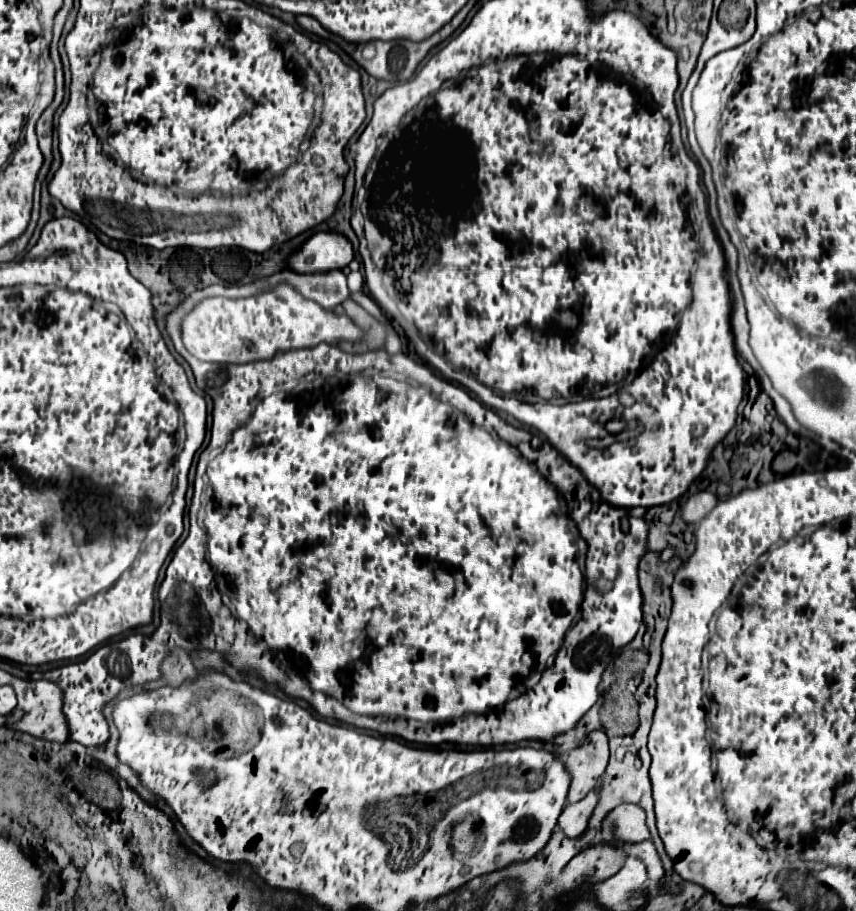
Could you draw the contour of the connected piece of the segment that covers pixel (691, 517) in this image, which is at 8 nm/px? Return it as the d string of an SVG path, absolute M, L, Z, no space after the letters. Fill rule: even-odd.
M699 491L699 493L695 493L693 497L687 499L687 503L685 503L683 509L681 509L681 517L683 517L687 523L695 525L695 523L701 521L715 505L717 505L717 497L715 497L713 493L709 493L709 491Z

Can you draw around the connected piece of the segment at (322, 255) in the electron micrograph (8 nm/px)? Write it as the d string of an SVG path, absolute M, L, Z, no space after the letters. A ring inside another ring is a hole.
M315 233L309 237L295 257L287 259L287 267L297 273L325 273L343 269L353 259L353 247L339 233Z

